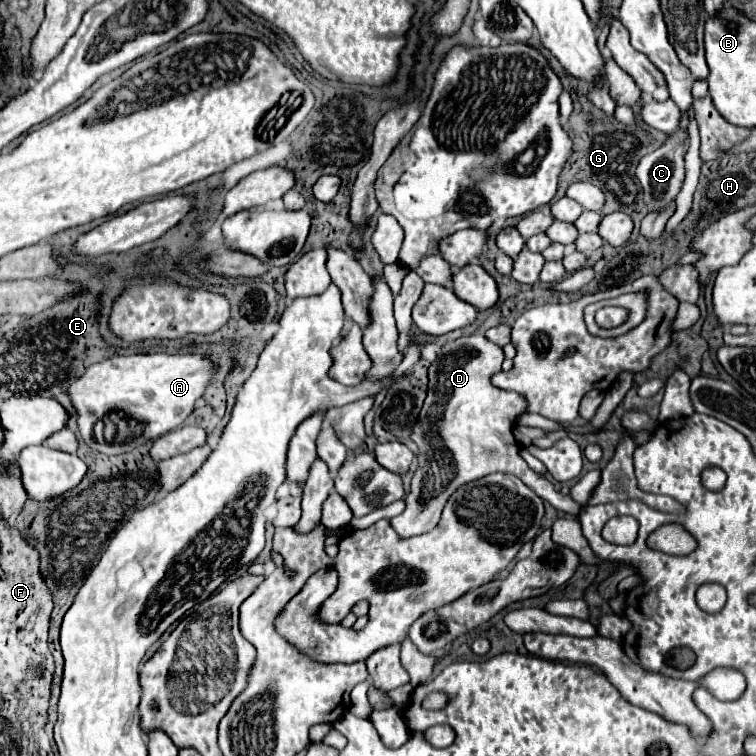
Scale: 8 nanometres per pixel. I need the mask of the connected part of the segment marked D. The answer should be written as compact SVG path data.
M468 335L460 337L456 341L450 341L442 347L438 359L428 367L428 393L422 405L422 411L418 415L418 429L412 431L412 441L418 447L416 453L416 471L410 483L410 493L406 495L406 509L398 517L392 519L394 531L400 535L400 539L408 539L414 535L422 535L432 531L438 521L440 513L448 501L448 497L460 487L470 481L482 479L490 473L510 473L522 479L538 497L548 501L552 507L578 515L580 505L574 503L568 495L560 495L554 485L542 477L530 471L526 461L520 457L520 445L516 443L512 429L516 425L516 419L526 413L526 397L516 393L516 391L506 391L496 385L492 385L492 375L502 371L502 361L504 361L504 351L490 343L484 335Z

